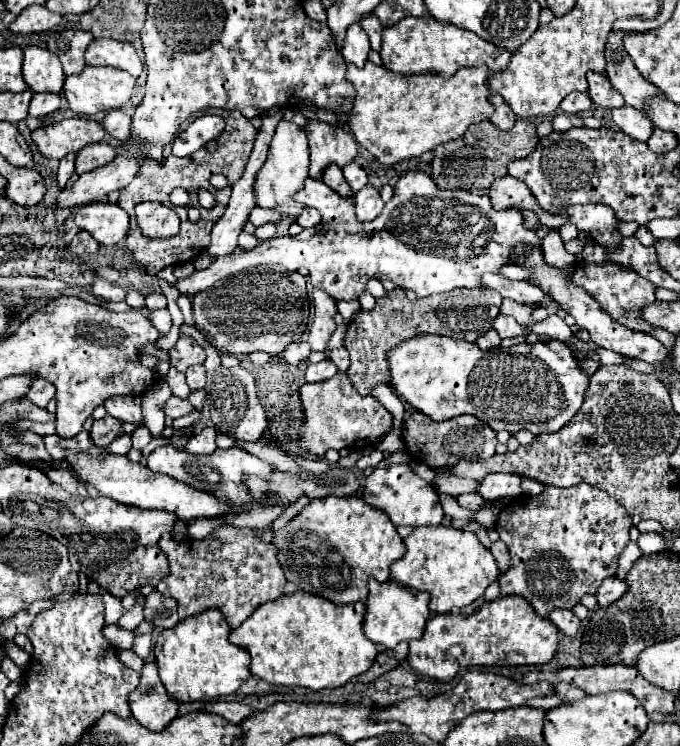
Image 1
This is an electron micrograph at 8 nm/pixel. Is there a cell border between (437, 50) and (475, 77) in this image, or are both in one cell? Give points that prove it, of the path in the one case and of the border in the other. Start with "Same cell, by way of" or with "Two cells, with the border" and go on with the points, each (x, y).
Two cells, with the border (386, 67), (394, 72), (394, 74), (404, 76), (433, 74), (448, 79), (454, 76), (461, 67), (484, 65), (489, 68), (490, 74)

